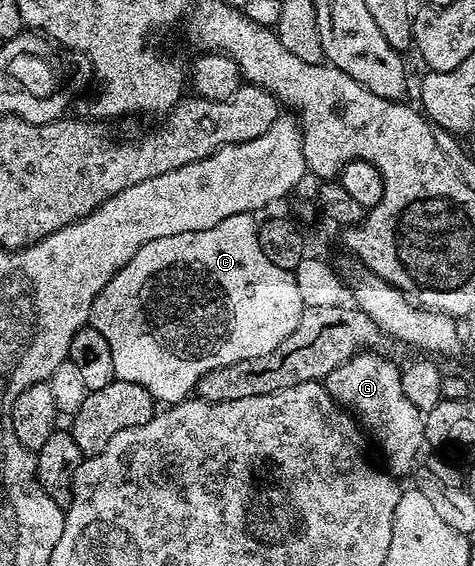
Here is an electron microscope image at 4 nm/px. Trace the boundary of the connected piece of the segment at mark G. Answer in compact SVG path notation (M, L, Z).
M361 351L346 364L330 371L330 375L322 382L327 393L354 415L370 437L372 432L377 447L388 456L387 468L393 474L410 468L412 460L419 455L420 448L425 448L426 445L424 417L420 409L414 407L410 399L406 399L402 391L401 372L401 366L396 366L390 358L383 357L380 351Z

